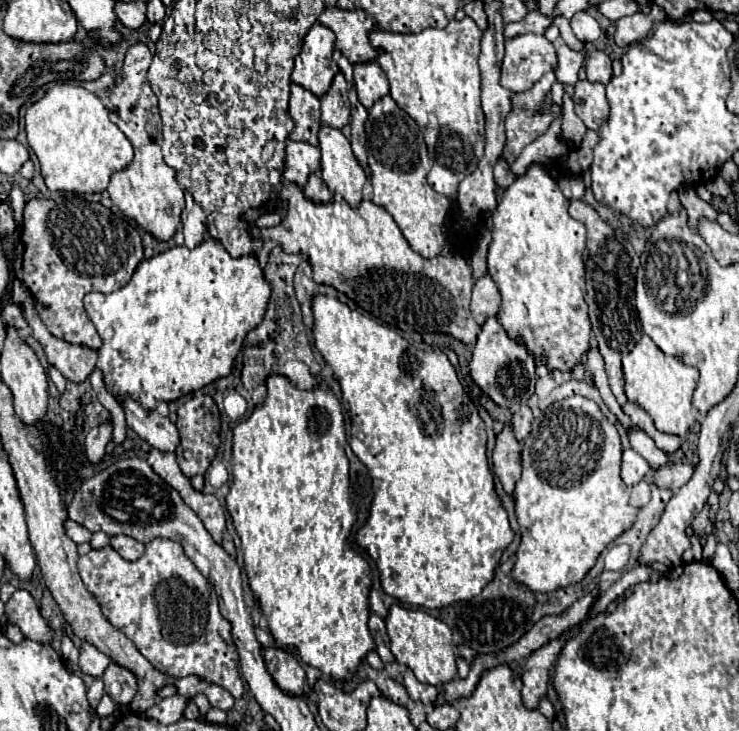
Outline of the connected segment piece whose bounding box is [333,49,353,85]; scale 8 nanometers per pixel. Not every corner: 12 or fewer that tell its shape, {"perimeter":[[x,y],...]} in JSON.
{"perimeter":[[335,49],[333,61],[347,83],[353,83],[353,65]]}

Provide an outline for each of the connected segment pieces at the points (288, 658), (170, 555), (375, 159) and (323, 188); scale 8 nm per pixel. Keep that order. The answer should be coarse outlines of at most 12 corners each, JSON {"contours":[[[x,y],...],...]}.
{"contours":[[[263,649],[269,675],[289,695],[303,693],[305,671],[293,653]],[[177,541],[79,557],[159,671],[243,695],[231,625]],[[387,95],[369,109],[373,203],[421,257],[451,201],[427,183],[423,133]],[[319,175],[309,177],[303,193],[313,203],[329,203],[335,195]]]}

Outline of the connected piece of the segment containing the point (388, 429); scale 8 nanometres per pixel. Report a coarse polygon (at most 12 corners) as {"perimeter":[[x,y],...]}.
{"perimeter":[[315,295],[373,479],[355,543],[441,609],[513,541],[483,421],[441,351]]}

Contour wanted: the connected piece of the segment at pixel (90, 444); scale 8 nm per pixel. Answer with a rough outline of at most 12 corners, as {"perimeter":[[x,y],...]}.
{"perimeter":[[113,425],[91,429],[85,437],[89,463],[103,459]]}

